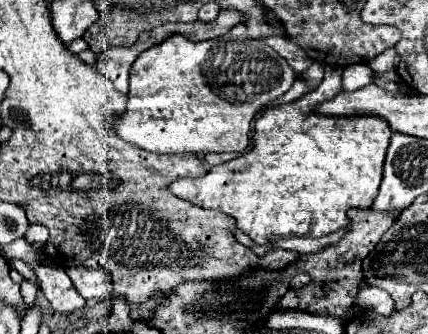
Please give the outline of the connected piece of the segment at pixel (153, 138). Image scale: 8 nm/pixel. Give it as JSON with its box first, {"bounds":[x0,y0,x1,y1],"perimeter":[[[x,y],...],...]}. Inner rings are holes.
{"bounds":[113,36,295,154],"perimeter":[[[169,36],[133,62],[127,110],[113,126],[123,140],[153,154],[243,152],[257,110],[283,96],[293,80],[295,70],[285,58],[245,36],[201,42]]]}

